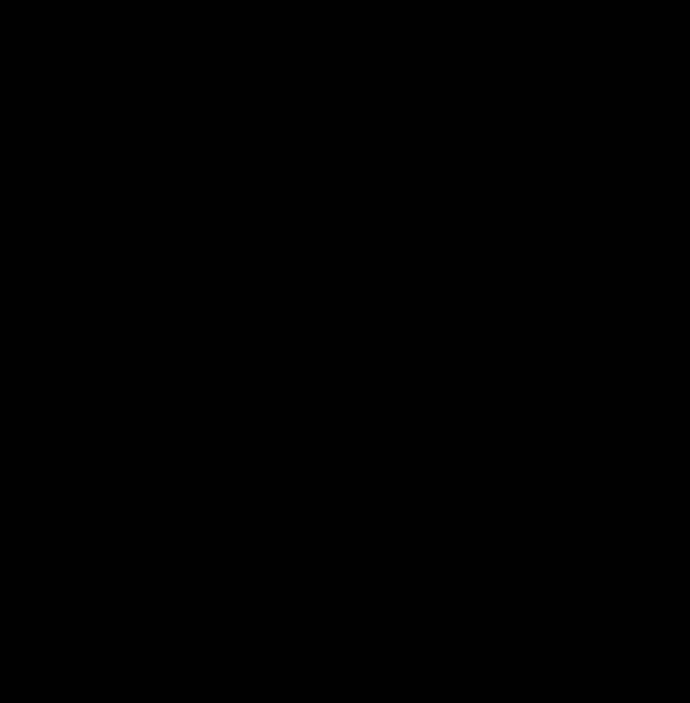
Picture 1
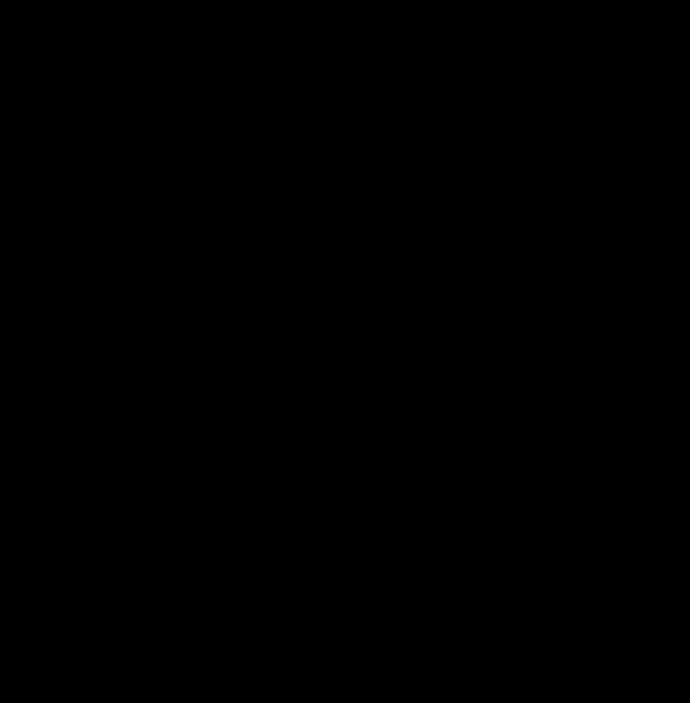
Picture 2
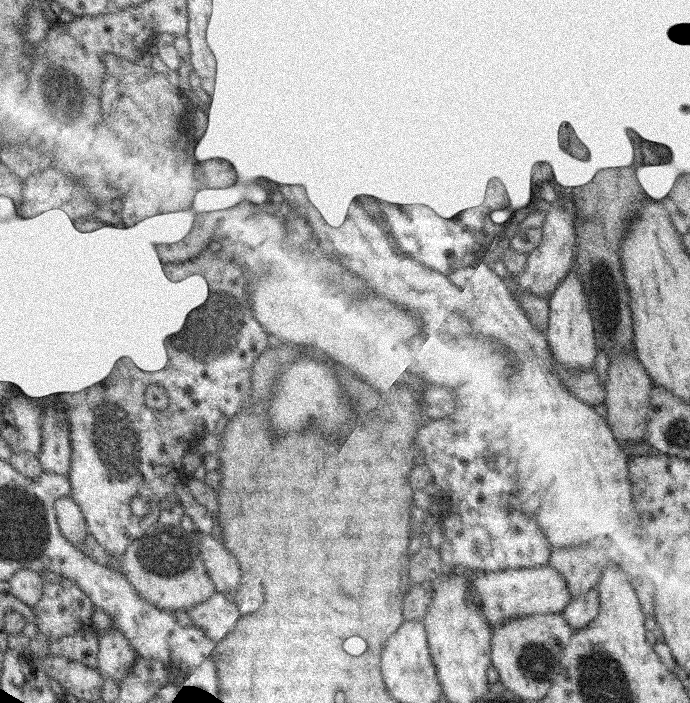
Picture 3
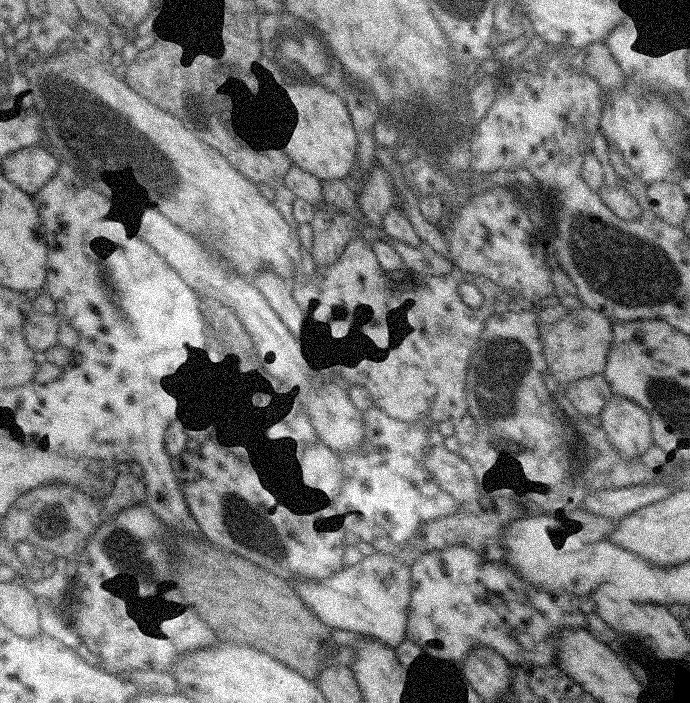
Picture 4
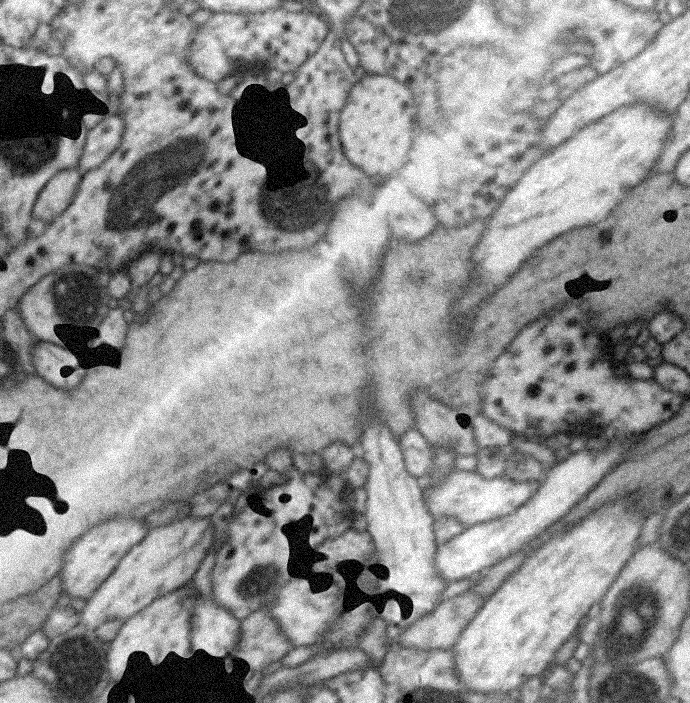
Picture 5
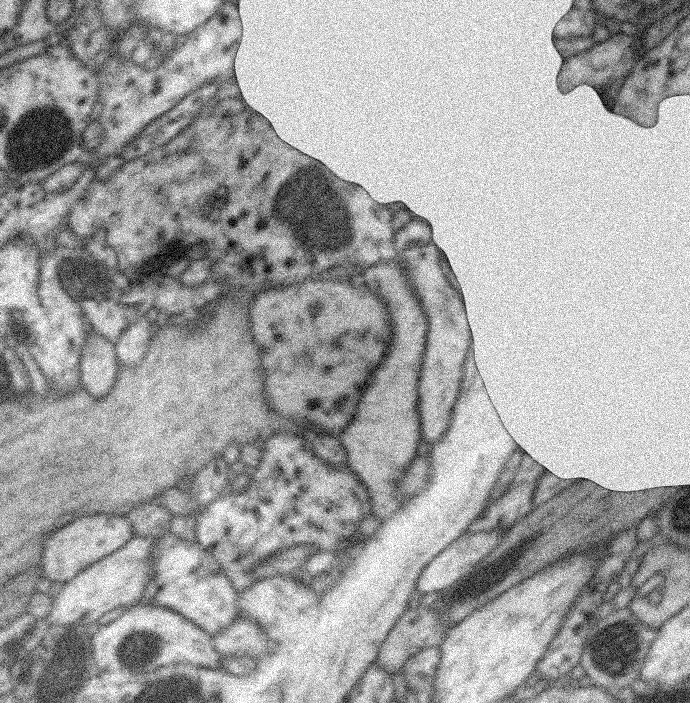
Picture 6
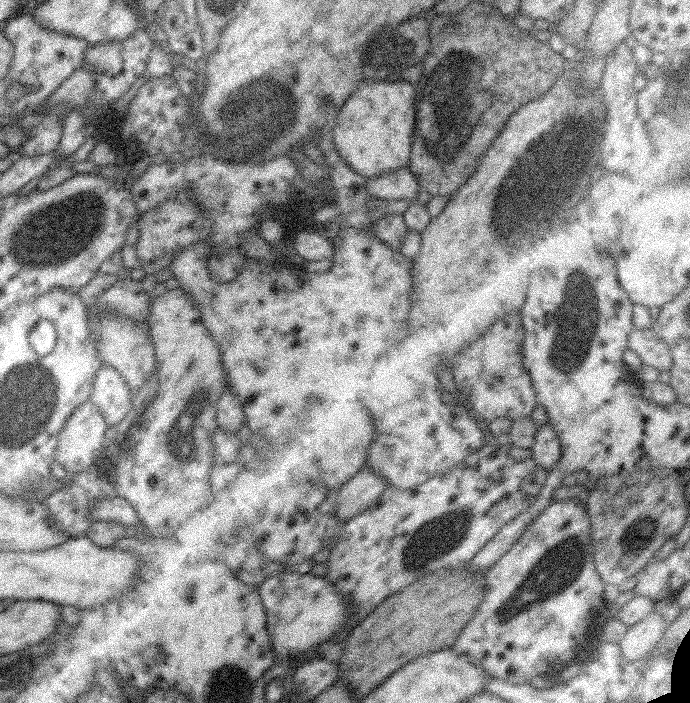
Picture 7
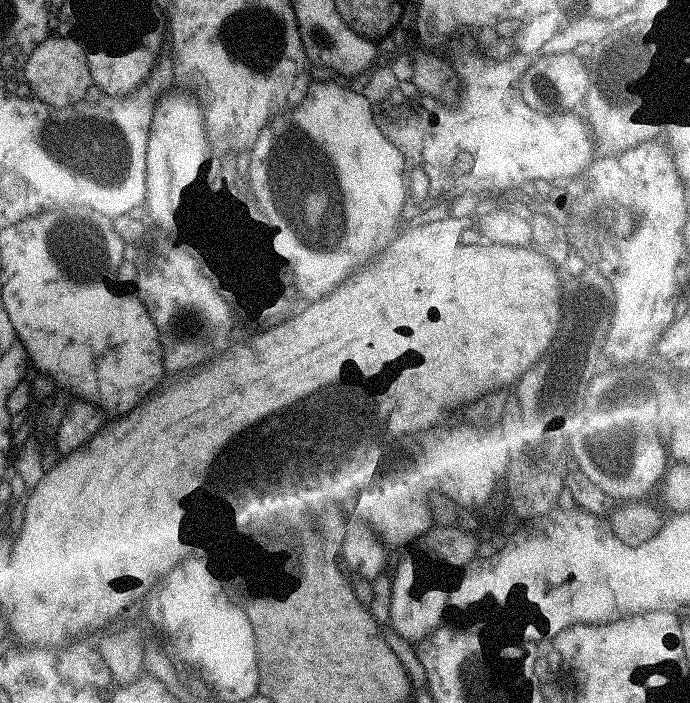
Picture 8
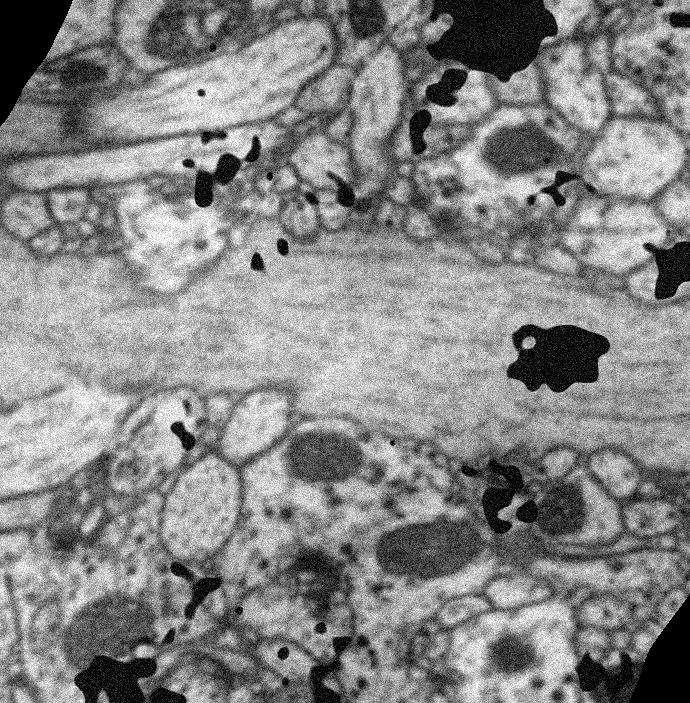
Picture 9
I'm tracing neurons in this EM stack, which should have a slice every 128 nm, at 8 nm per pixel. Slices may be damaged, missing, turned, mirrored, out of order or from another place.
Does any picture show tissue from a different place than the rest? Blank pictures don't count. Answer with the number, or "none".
8

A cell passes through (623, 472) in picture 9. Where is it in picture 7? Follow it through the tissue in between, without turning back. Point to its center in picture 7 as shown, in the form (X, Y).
(81, 442)

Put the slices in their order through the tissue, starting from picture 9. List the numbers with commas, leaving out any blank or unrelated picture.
9, 5, 3, 6, 4, 7

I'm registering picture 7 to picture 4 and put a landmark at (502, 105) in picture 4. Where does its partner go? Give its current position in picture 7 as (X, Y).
(186, 104)

